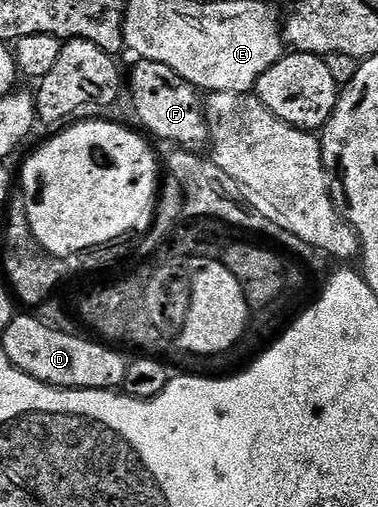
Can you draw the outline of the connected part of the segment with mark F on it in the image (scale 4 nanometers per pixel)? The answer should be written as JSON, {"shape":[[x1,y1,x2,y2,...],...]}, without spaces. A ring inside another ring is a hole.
{"shape":[[141,59,135,60,133,63,135,64,134,70,131,71,130,77,128,73,128,93,130,89,130,101,134,104,134,113,138,116,139,123,143,125,141,128,147,134,155,133,160,140,170,141,166,143,173,143,183,149,205,150,202,148,210,145,210,125,206,122,204,101,199,90,180,75,176,75,176,71,172,71,172,67,164,67,164,63,152,63]]}

